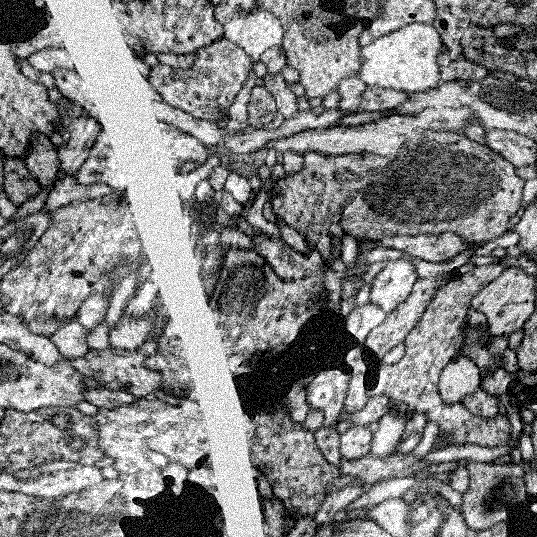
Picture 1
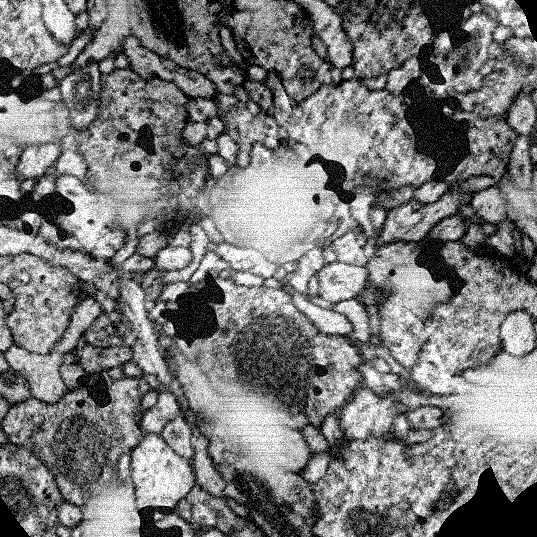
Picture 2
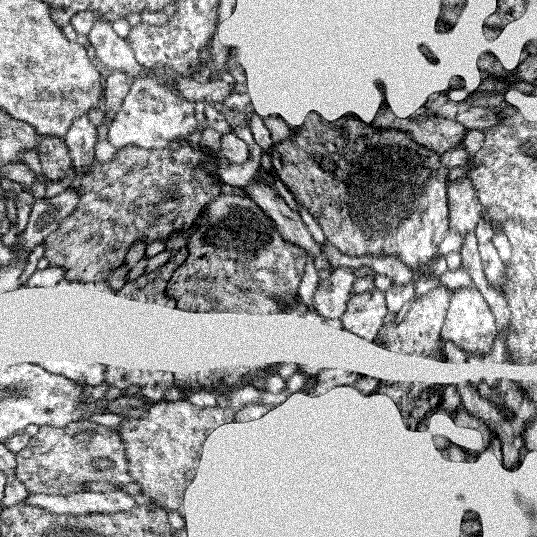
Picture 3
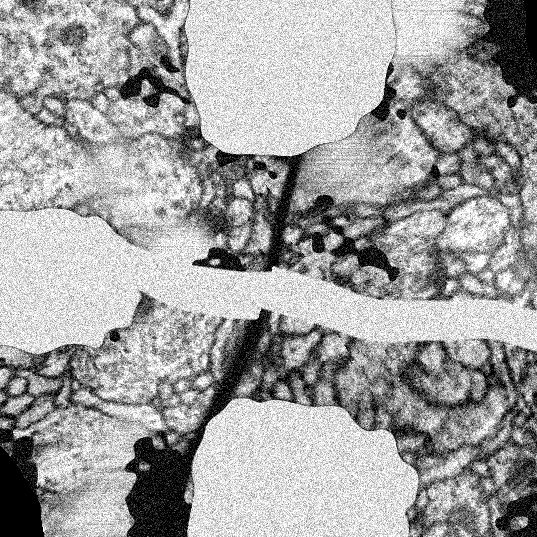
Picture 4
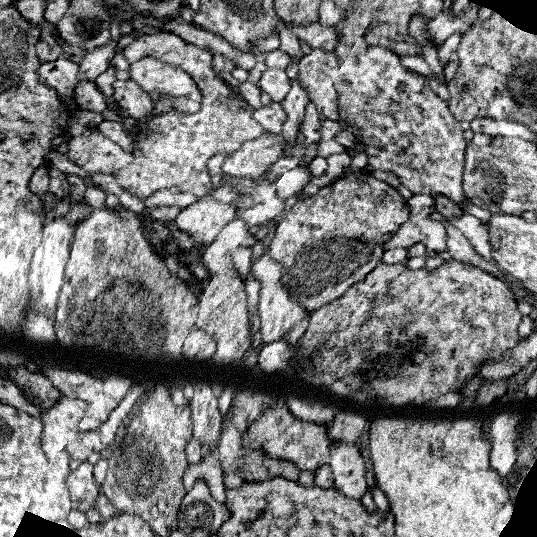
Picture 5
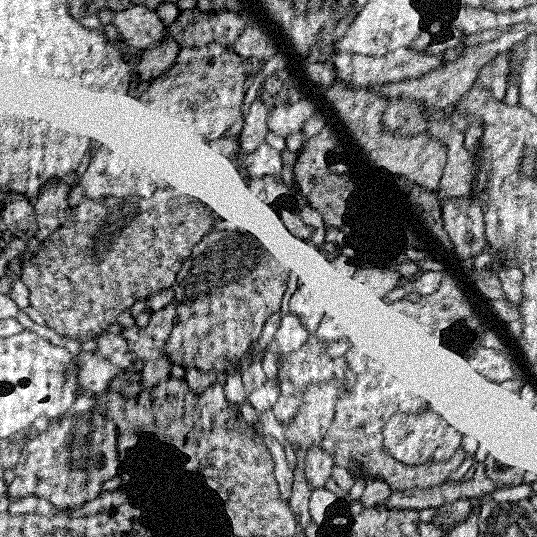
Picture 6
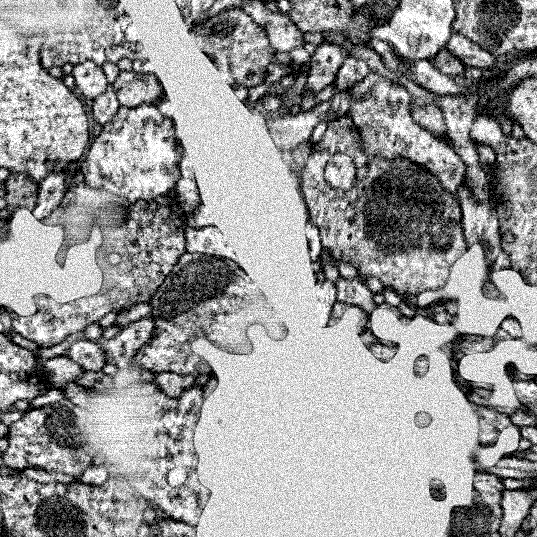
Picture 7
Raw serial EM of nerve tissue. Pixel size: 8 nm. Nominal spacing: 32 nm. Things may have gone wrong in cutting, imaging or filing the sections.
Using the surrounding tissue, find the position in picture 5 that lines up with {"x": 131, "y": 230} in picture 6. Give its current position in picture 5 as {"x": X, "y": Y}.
{"x": 375, "y": 346}

